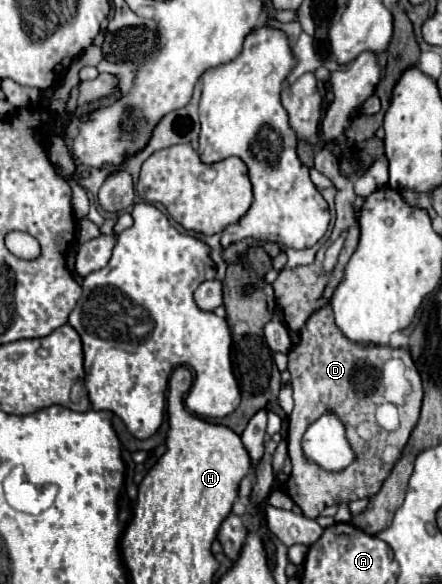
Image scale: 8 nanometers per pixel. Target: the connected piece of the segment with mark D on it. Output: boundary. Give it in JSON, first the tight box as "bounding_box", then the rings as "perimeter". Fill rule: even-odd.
{"bounding_box":[285,305,423,519],"perimeter":[[[325,305],[307,319],[305,327],[301,329],[301,343],[289,351],[289,373],[291,373],[295,409],[289,417],[289,433],[287,433],[289,459],[293,463],[293,471],[285,487],[287,495],[301,507],[303,515],[311,519],[315,519],[325,507],[333,503],[339,501],[351,503],[355,499],[373,497],[381,489],[383,481],[391,471],[391,467],[381,459],[381,451],[387,445],[403,449],[409,439],[409,433],[419,421],[423,383],[411,359],[411,353],[407,349],[395,349],[391,345],[365,345],[345,339],[345,335],[341,335],[341,329],[333,323],[331,305]],[[393,357],[399,357],[407,365],[407,379],[411,381],[411,393],[407,393],[405,405],[399,407],[401,425],[395,431],[383,431],[375,421],[375,411],[385,401],[379,389],[379,379],[383,365]],[[327,409],[333,409],[341,417],[343,425],[347,427],[349,441],[353,443],[357,453],[355,465],[349,465],[349,469],[341,469],[335,473],[321,471],[321,467],[317,467],[317,463],[309,463],[309,459],[305,459],[305,453],[301,451],[301,441],[303,433],[307,431],[307,421],[315,421]]]}

